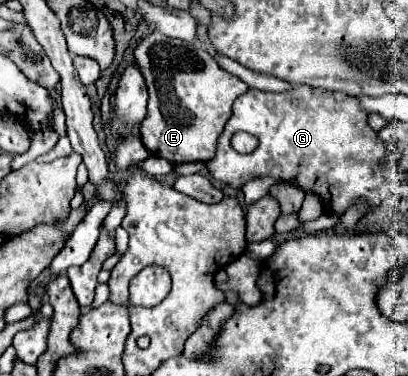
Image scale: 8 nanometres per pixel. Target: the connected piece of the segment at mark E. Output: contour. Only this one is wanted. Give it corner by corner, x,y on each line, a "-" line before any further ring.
152,32
134,50
134,58
148,84
148,112
140,124
146,150
172,164
208,162
216,156
218,138
230,120
234,98
250,90
238,76
220,68
202,48

